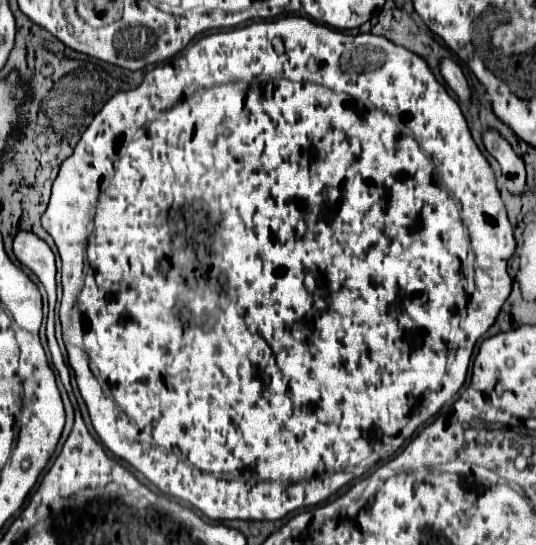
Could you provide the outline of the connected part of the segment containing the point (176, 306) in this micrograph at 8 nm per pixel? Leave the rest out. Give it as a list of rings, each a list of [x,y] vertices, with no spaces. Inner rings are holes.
[[[285,16],[273,22],[253,22],[243,28],[205,34],[197,42],[187,46],[187,50],[183,50],[179,56],[147,72],[147,76],[135,90],[117,92],[93,118],[89,128],[83,132],[79,144],[75,146],[75,152],[61,164],[59,176],[53,182],[49,206],[43,214],[43,228],[51,234],[57,246],[57,252],[61,256],[61,284],[63,284],[61,324],[65,328],[63,340],[69,356],[69,366],[75,372],[75,380],[87,404],[95,432],[117,458],[129,462],[139,472],[142,476],[139,478],[151,491],[159,496],[167,496],[169,500],[175,500],[181,506],[191,508],[199,517],[214,524],[223,524],[235,518],[237,520],[281,520],[293,510],[325,502],[331,494],[339,492],[345,484],[350,484],[351,480],[363,476],[379,462],[391,458],[405,444],[405,440],[409,440],[415,434],[415,430],[419,430],[425,422],[437,416],[437,412],[445,406],[445,402],[455,400],[459,396],[459,390],[465,384],[467,368],[477,340],[491,328],[501,306],[511,294],[513,280],[507,272],[507,260],[515,254],[515,248],[517,248],[513,226],[507,218],[507,208],[501,200],[495,174],[487,158],[473,142],[459,104],[449,96],[447,88],[441,82],[437,82],[429,64],[421,56],[409,52],[403,46],[393,44],[385,36],[375,36],[375,34],[349,36],[325,24],[315,24],[313,20],[303,16]],[[249,56],[265,56],[265,72],[257,72],[257,76],[249,76]],[[73,308],[77,308],[81,314],[83,346],[71,344],[67,340],[67,316],[73,312]]]

